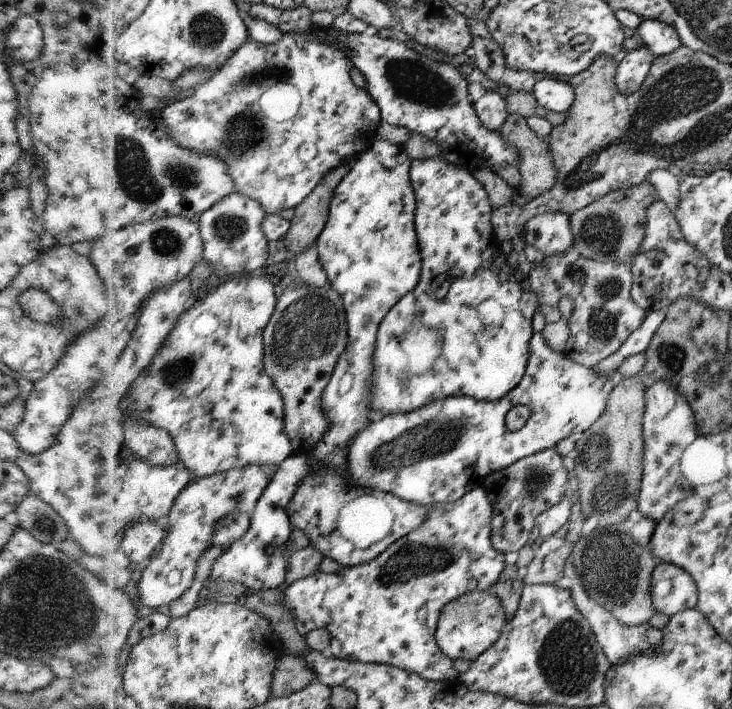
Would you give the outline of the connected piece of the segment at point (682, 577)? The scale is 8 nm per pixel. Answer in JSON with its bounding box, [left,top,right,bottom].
[653,562,697,613]

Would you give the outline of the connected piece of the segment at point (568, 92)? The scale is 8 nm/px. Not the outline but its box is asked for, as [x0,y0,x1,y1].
[531,78,575,113]

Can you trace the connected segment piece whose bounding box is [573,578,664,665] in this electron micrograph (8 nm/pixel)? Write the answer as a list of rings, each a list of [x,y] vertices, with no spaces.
[[[578,578],[578,594],[573,594],[573,598],[577,609],[589,619],[593,633],[597,635],[597,641],[612,665],[623,663],[630,657],[637,657],[638,653],[657,651],[661,642],[664,641],[664,632],[655,629],[649,622],[636,626],[626,626],[621,623],[612,612],[602,606],[602,603],[594,600],[586,592],[581,578]]]

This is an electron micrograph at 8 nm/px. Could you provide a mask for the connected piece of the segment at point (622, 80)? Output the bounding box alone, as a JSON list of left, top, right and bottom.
[616,45,656,94]

